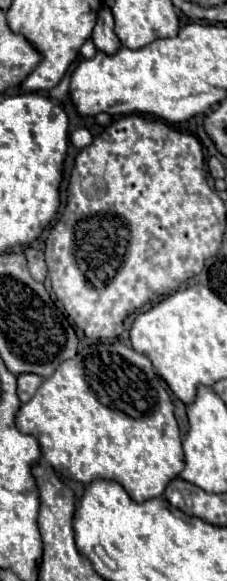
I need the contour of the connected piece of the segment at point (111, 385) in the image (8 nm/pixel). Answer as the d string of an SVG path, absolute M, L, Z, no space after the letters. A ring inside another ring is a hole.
M122 342L90 344L68 362L62 362L58 370L42 382L36 396L22 404L16 424L24 434L38 440L42 456L64 478L84 484L98 478L116 480L138 504L162 496L168 482L184 470L182 440L170 396L156 376L152 362Z

